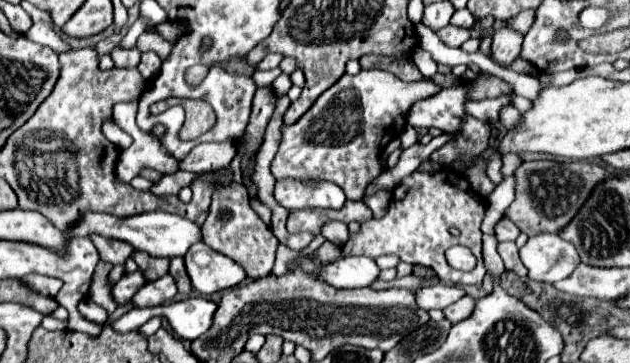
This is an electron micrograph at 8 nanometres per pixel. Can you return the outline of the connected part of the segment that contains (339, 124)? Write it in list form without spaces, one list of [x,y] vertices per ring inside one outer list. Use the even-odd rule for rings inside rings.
[[[369,69],[357,75],[345,73],[333,87],[317,97],[299,121],[281,127],[281,143],[271,163],[273,177],[277,181],[331,181],[345,191],[347,199],[359,201],[363,197],[363,187],[379,175],[377,153],[363,151],[363,146],[380,137],[396,139],[405,127],[411,105],[439,91],[441,87],[433,81],[405,83],[383,69]],[[331,119],[333,127],[327,127]]]

